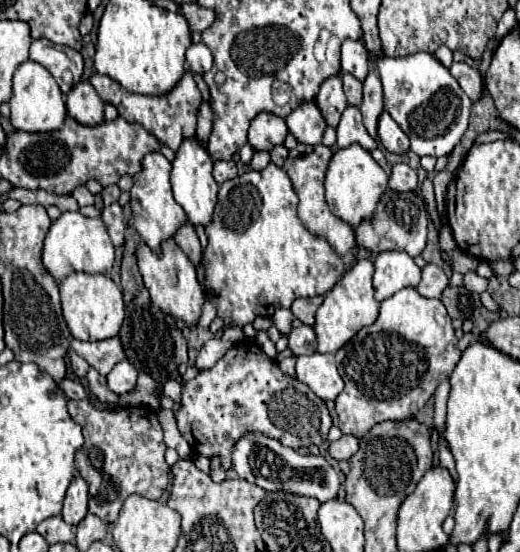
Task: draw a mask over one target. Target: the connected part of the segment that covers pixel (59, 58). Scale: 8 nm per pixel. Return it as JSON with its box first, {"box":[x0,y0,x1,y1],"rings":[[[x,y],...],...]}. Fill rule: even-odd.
{"box":[29,39,83,93],"rings":[[[37,39],[31,43],[29,61],[43,65],[55,77],[55,81],[63,93],[69,93],[71,87],[77,85],[81,81],[81,75],[83,75],[81,53],[77,53],[69,47],[63,47],[63,45],[55,45],[47,39]],[[65,71],[71,71],[71,83],[63,81]]]}

